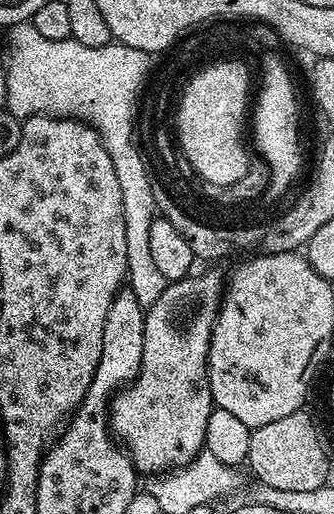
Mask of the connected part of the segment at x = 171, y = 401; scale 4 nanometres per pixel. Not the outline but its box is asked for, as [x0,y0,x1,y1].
[110,273,226,475]

